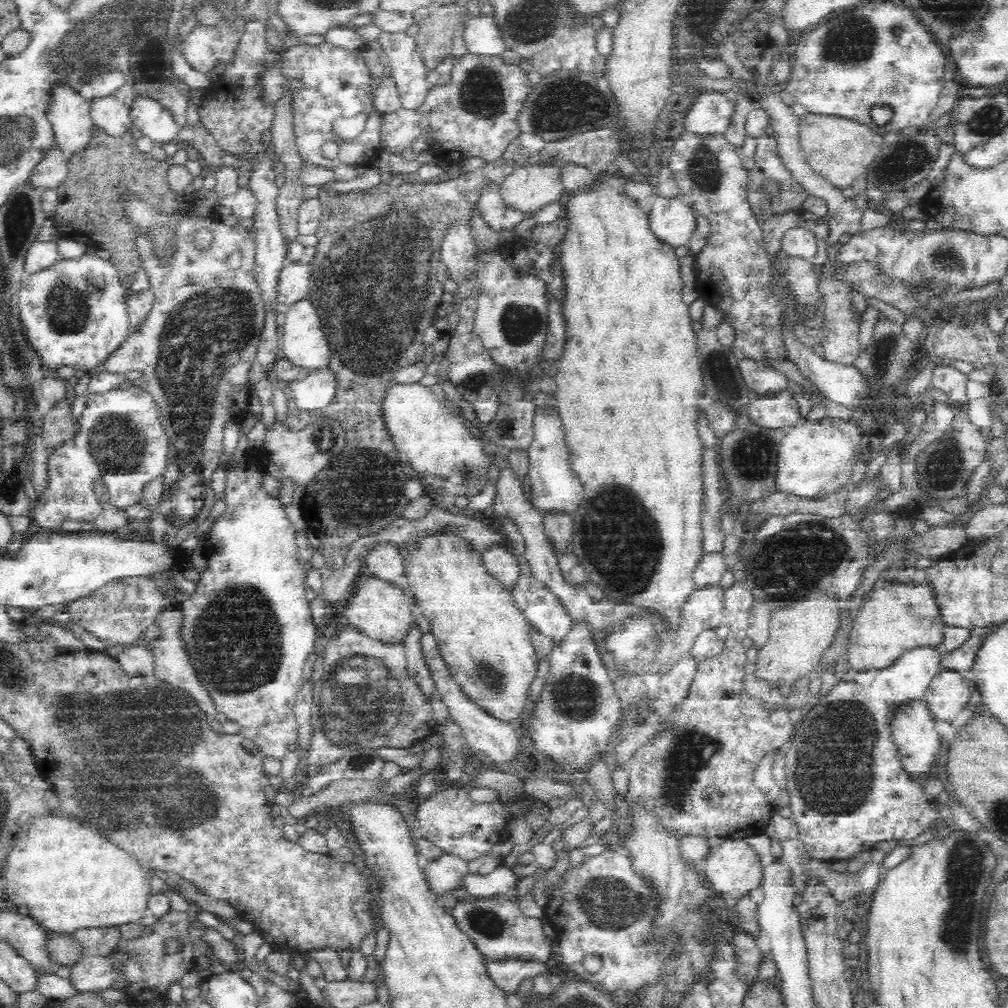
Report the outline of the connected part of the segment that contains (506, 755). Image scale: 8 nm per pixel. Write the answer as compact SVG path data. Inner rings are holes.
M432 632L424 634L424 638L422 638L422 650L424 651L424 658L426 658L428 667L430 667L430 674L435 688L440 693L442 701L448 707L452 717L460 723L460 727L462 727L464 735L467 736L471 748L479 752L490 763L494 762L494 764L502 769L510 768L508 764L512 764L514 760L518 762L520 758L516 758L516 756L520 756L520 752L522 752L522 730L520 730L520 726L516 728L512 724L505 724L505 722L496 720L489 714L484 713L483 710L478 709L465 697L462 689L452 678L442 658L442 653L438 648L436 637L434 637Z

